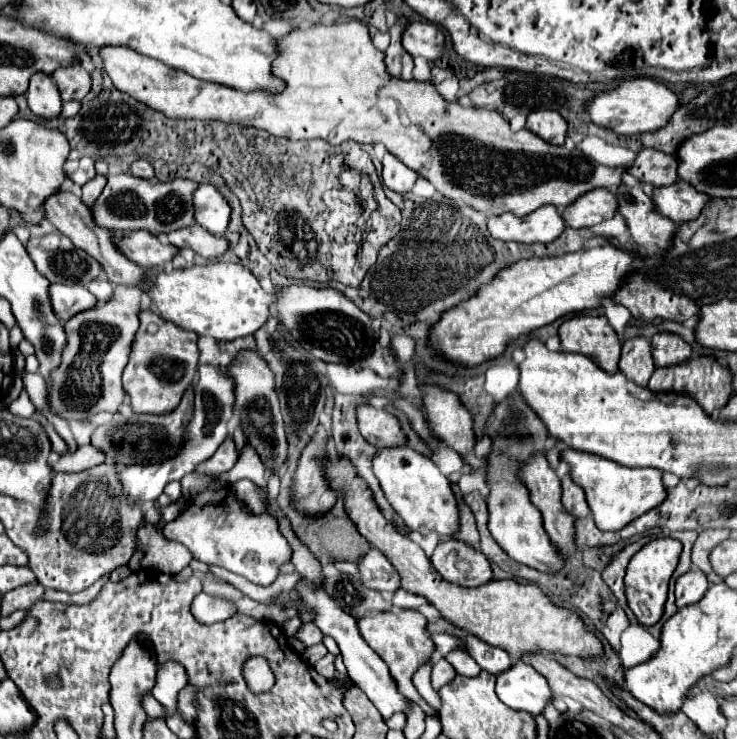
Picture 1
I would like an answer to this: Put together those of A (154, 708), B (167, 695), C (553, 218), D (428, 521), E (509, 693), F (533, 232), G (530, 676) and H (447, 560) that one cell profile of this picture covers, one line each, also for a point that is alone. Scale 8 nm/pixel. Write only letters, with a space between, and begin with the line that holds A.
A
B
C F
D
E G
H

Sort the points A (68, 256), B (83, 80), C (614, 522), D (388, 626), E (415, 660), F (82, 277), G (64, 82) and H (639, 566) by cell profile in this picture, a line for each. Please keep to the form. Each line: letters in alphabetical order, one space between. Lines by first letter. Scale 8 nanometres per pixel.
A F
B G
C
D E
H

